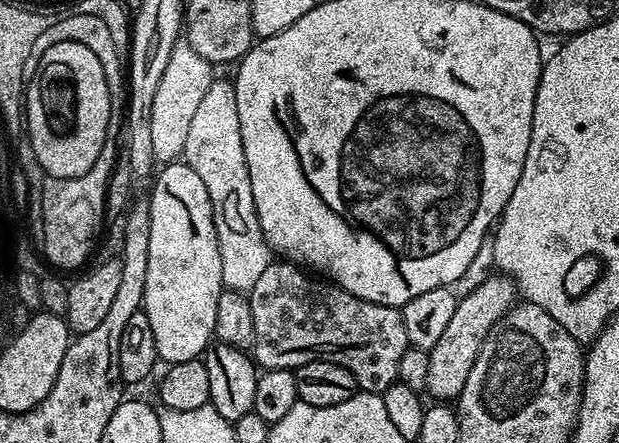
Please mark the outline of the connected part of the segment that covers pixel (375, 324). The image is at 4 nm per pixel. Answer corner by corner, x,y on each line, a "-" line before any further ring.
289,260
271,261
270,266
264,268
260,280
256,280
256,284
249,290
248,297
256,332
252,357
262,370
295,371
309,362
331,362
352,372
352,376
358,381
359,391
380,395
393,382
398,381
400,360
410,346
399,307
376,304
352,296
329,281
311,276
303,267

